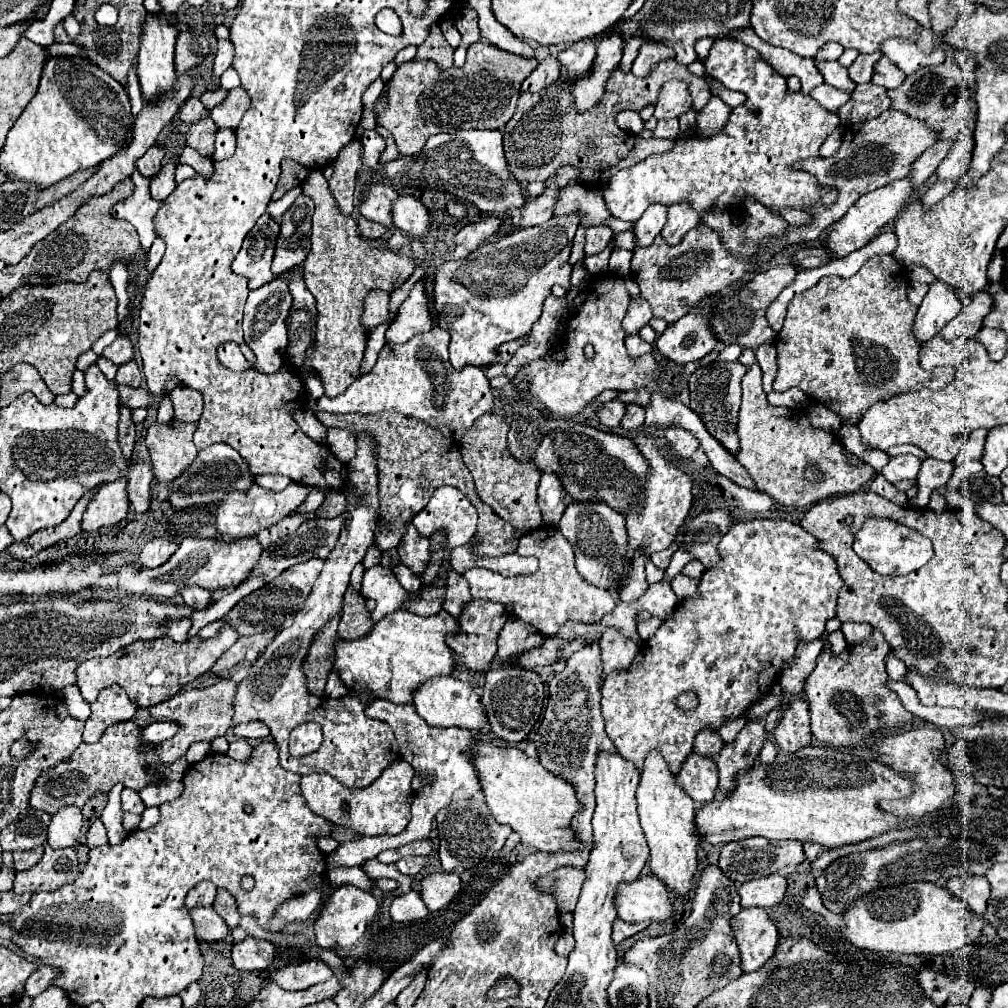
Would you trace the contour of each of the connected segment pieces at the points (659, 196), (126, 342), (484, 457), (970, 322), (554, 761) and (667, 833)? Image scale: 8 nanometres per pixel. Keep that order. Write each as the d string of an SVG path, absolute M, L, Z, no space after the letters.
M715 40L705 60L705 68L707 74L711 74L715 80L723 80L723 84L731 84L735 86L735 90L743 92L747 96L747 102L731 110L731 116L727 118L719 134L701 136L693 132L685 140L683 138L675 140L675 146L669 152L651 154L643 162L619 170L603 188L603 200L607 204L609 214L625 222L635 222L649 208L649 204L669 206L673 202L683 202L683 200L689 202L697 212L709 210L711 206L721 206L723 210L739 210L743 200L749 194L759 202L763 202L773 212L777 212L777 208L781 206L805 210L815 202L815 198L821 198L823 204L831 204L835 200L833 188L819 188L815 176L807 172L797 172L791 166L803 158L819 156L819 146L839 124L837 114L825 110L811 96L805 96L803 92L791 92L787 88L785 78L779 72L775 72L761 58L757 50L745 46L739 40Z
M119 334L119 338L111 346L107 346L103 350L103 356L109 358L111 362L115 362L117 366L121 366L123 362L133 360L133 344L131 344L131 340L127 336Z
M489 412L475 420L475 424L461 436L456 445L463 456L465 466L475 478L475 490L479 500L483 500L491 510L503 520L511 522L517 532L531 532L543 526L543 518L537 506L537 486L541 470L535 464L521 464L507 446L509 426L501 414Z
M979 292L973 296L971 304L963 306L957 316L939 332L939 336L947 342L955 338L973 338L983 324L983 318L991 312L991 296L985 292Z
M593 642L585 646L583 650L575 652L567 660L565 670L555 674L555 678L549 682L545 718L541 722L539 732L535 734L535 746L537 746L539 762L543 764L543 768L575 784L579 792L579 800L583 808L575 814L573 830L581 840L593 838L591 816L595 808L595 796L593 796L595 752L599 752L599 748L607 748L607 752L617 750L605 732L605 724L601 716L601 704L599 704L601 702L601 676L603 676L603 662L601 662L599 642Z
M657 750L645 758L637 788L639 818L649 844L649 868L675 896L685 896L693 888L697 874L697 836L695 836L695 802L683 792L677 778Z

